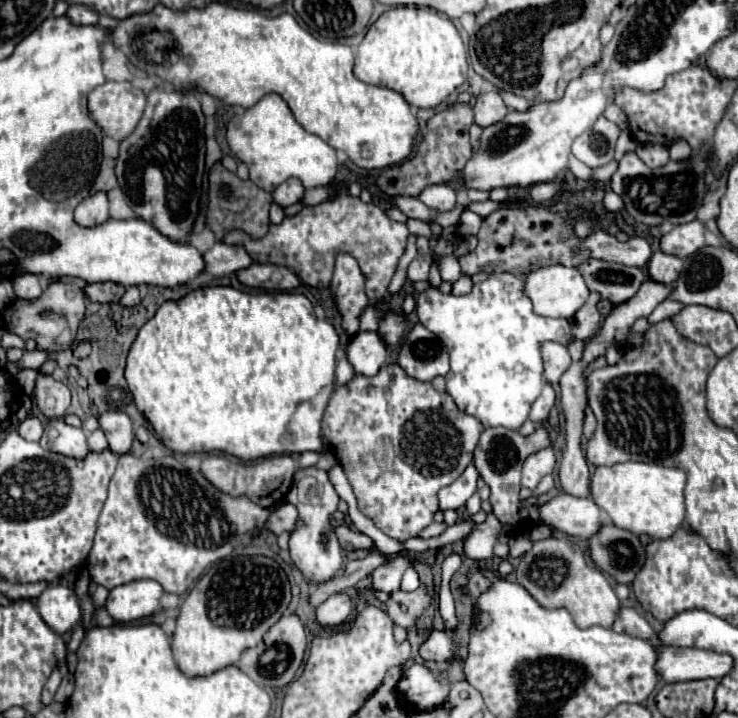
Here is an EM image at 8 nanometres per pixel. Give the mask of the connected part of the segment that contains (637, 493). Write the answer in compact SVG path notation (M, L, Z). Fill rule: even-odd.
M621 462L613 466L597 466L591 478L591 498L609 516L609 520L623 530L629 530L633 534L647 534L651 538L669 538L681 526L685 518L683 488L685 488L683 470L645 462Z

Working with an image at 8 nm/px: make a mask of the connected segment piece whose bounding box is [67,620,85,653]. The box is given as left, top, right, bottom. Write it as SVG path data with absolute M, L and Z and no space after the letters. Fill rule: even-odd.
M80 620L76 629L72 632L72 637L70 642L67 644L67 652L75 652L79 648L83 638L85 636L85 629L82 624L82 620Z

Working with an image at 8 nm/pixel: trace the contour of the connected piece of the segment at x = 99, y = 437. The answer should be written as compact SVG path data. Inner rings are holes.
M95 430L93 434L87 436L87 442L89 442L89 448L93 452L101 452L101 450L107 450L107 440L105 440L105 434L101 430Z

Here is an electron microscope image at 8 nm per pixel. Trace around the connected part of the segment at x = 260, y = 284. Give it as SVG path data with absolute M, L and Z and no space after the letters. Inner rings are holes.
M251 264L245 270L237 272L237 278L251 288L261 288L269 292L293 290L299 286L299 278L285 266L277 264Z

